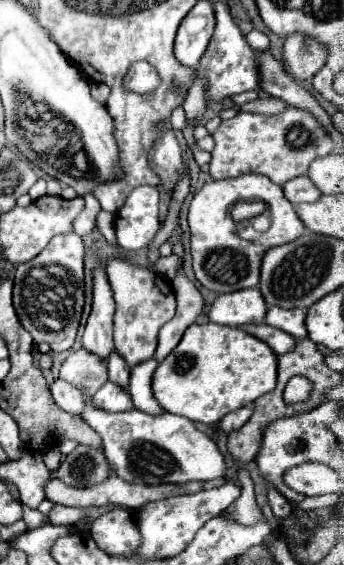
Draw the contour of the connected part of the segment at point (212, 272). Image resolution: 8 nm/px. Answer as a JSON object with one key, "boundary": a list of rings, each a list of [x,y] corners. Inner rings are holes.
{"boundary":[[[242,175],[236,179],[224,181],[210,181],[206,183],[194,197],[188,207],[188,229],[190,229],[190,255],[192,255],[192,269],[196,279],[210,291],[216,293],[232,293],[246,287],[256,287],[260,277],[260,259],[268,247],[284,245],[298,239],[304,231],[304,223],[294,211],[294,205],[284,197],[282,187],[272,183],[264,175]],[[238,201],[264,201],[266,210],[253,219],[241,222],[230,219],[230,207]]]}

